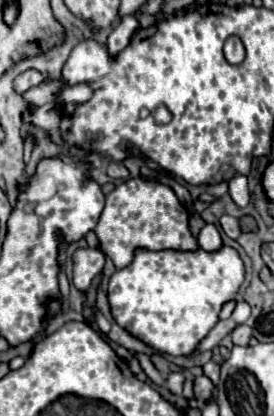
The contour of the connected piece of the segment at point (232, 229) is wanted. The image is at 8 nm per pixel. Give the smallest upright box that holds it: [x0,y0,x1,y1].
[220,215,240,239]

